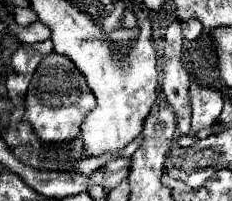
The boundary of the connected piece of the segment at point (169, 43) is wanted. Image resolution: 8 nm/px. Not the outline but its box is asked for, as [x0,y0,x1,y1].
[162,21,190,133]

